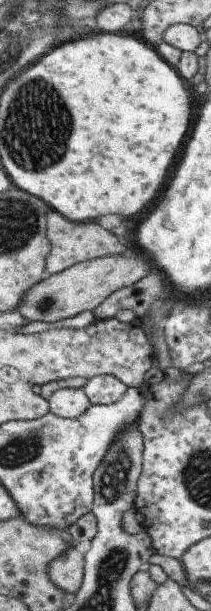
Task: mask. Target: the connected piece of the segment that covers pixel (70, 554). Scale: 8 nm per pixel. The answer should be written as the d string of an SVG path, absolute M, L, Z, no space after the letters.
M70 545L49 566L51 583L66 593L75 593L83 577L83 555Z

